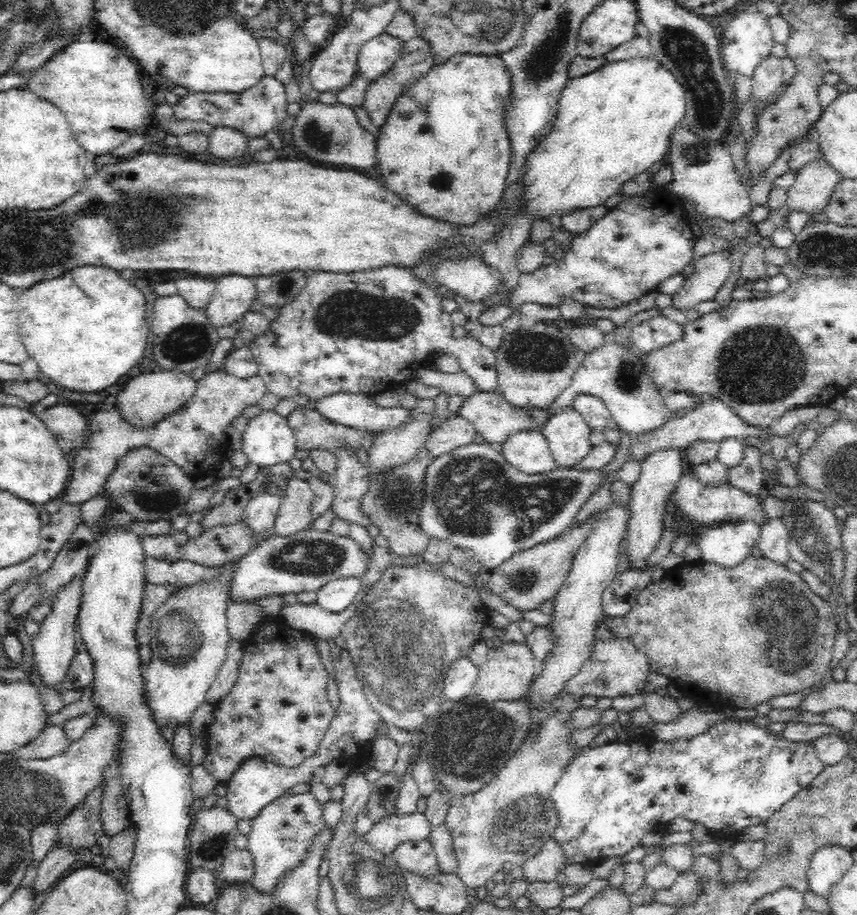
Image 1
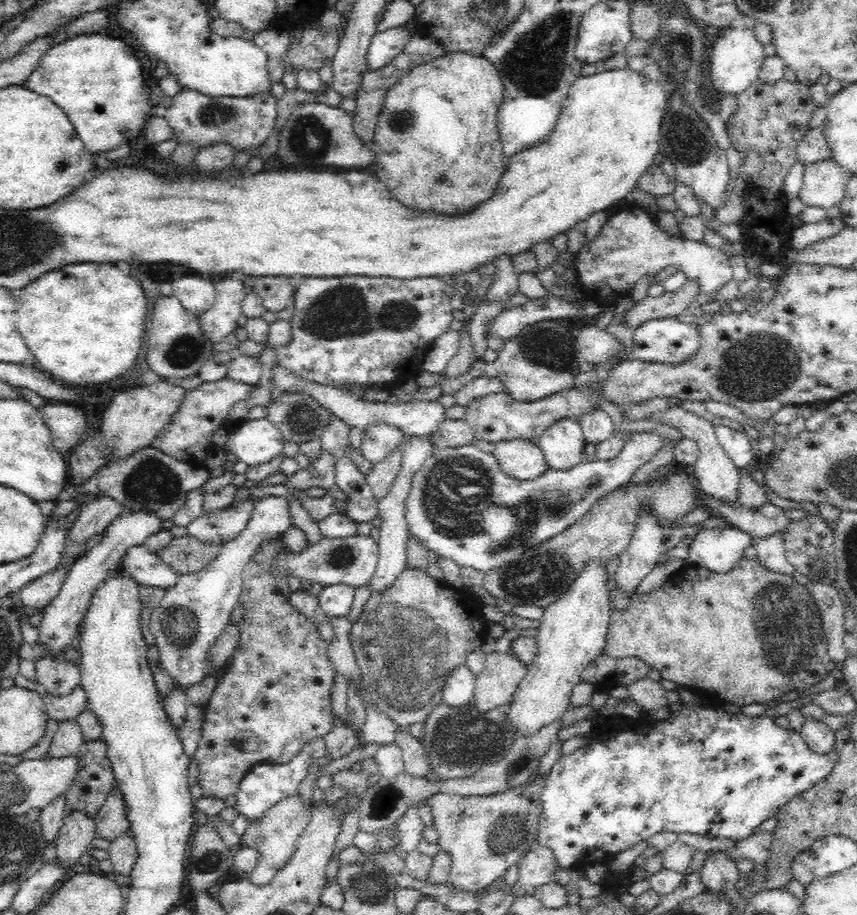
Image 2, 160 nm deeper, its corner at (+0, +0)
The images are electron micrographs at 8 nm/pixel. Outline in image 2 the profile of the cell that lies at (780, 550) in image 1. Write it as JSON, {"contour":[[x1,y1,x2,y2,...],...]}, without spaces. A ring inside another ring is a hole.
{"contour":[[776,531,768,536,751,540,751,546,756,549,756,560,768,569,777,573,792,575,795,568,787,561,782,531]]}

